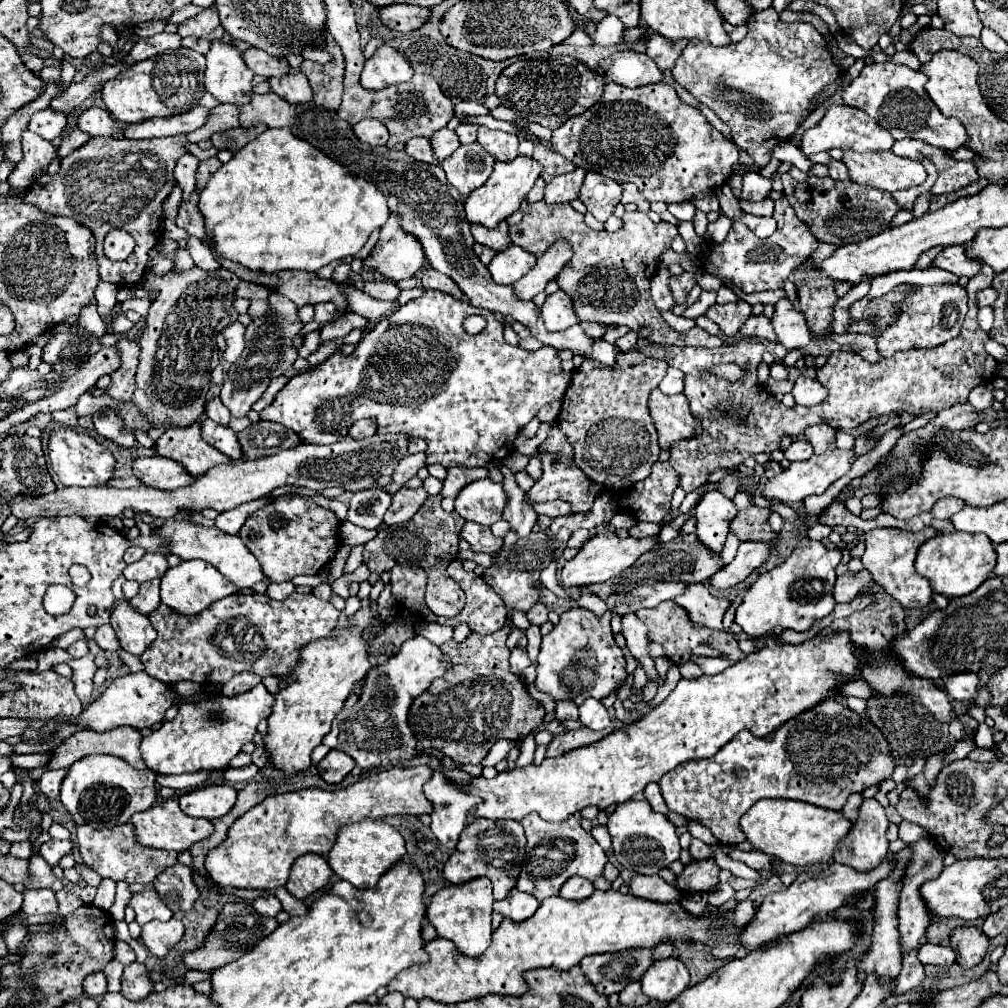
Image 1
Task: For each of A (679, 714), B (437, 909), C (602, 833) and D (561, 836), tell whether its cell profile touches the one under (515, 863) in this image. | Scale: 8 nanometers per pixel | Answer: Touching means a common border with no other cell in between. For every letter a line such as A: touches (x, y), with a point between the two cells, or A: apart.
A: touches (495, 820)
B: touches (477, 877)
C: apart
D: touches (524, 851)

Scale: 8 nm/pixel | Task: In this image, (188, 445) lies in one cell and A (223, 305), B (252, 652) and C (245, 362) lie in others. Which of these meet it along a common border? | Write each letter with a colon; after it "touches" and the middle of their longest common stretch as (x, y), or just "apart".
A: touches (186, 426)
B: apart
C: apart

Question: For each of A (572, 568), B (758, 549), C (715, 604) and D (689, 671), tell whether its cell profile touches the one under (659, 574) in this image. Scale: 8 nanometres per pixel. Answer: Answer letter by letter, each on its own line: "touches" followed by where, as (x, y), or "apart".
A: touches (626, 568)
B: touches (715, 571)
C: touches (695, 581)
D: apart

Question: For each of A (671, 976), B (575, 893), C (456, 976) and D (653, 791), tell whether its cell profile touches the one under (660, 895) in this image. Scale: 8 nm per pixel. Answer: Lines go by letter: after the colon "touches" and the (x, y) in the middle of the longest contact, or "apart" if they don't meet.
A: apart
B: apart
C: touches (653, 901)
D: apart

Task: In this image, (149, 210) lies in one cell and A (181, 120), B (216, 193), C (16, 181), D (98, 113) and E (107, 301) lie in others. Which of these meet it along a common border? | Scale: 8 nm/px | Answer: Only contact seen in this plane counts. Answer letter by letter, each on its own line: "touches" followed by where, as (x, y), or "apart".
A: touches (154, 137)
B: apart
C: touches (35, 179)
D: touches (108, 136)
E: touches (111, 282)

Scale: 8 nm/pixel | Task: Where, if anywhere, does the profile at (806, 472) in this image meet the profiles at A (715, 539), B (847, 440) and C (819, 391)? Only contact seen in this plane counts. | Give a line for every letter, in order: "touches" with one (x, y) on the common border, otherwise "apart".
A: apart
B: touches (843, 449)
C: apart

